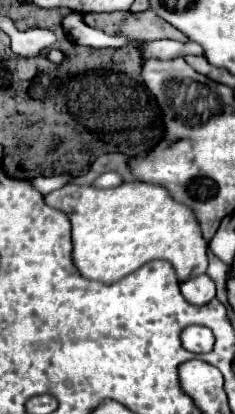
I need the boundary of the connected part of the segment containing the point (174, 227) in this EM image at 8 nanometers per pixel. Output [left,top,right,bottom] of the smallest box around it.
[46,181,208,283]

